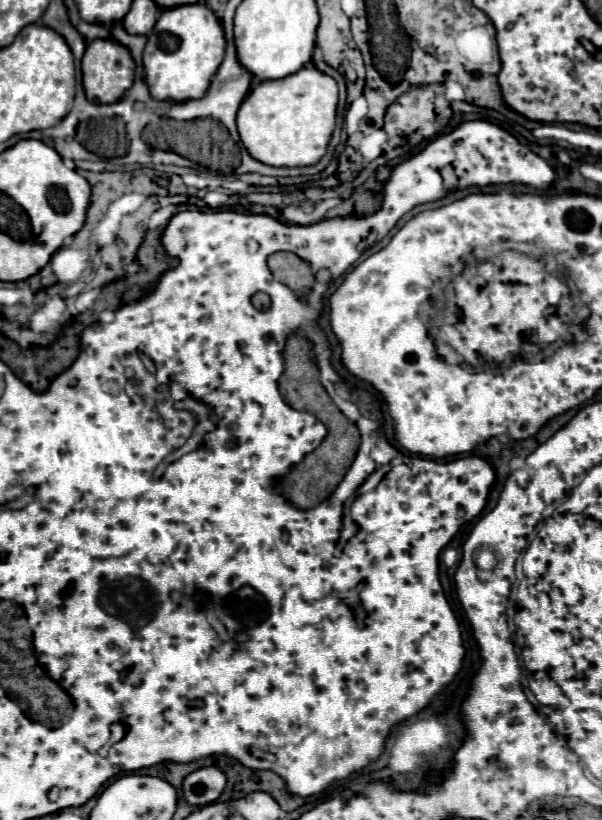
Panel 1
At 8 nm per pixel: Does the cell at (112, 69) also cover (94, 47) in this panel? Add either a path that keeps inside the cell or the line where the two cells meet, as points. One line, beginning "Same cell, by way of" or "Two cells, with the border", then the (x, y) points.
Same cell, by way of (104, 71)

